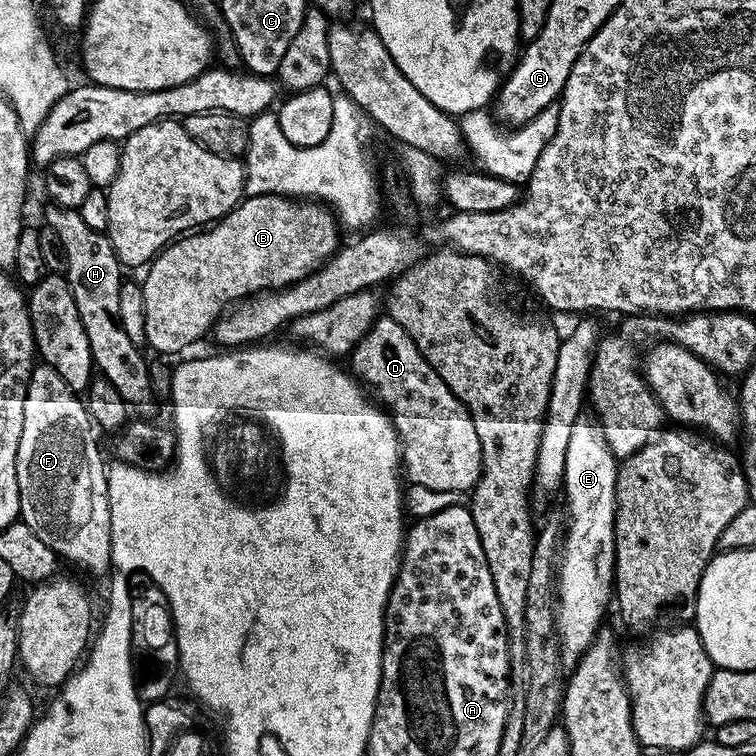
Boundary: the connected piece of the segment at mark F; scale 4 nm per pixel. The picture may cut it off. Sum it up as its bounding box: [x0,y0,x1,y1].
[16,362,112,574]

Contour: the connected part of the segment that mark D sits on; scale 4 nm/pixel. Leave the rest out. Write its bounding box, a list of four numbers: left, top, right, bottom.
[350,315,482,493]

